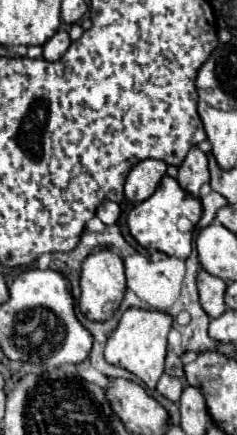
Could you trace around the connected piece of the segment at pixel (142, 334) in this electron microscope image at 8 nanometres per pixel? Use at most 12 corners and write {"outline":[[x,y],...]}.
{"outline":[[126,309],[106,361],[154,389],[172,315]]}

